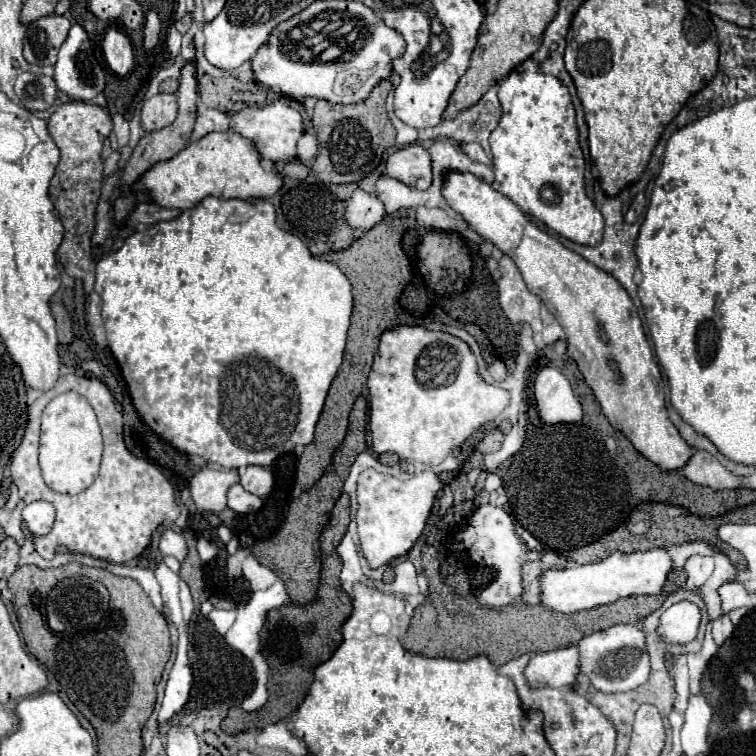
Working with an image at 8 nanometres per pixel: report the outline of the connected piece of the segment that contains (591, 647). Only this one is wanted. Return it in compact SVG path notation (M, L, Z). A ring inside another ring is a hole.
M616 624L608 630L600 630L590 636L584 636L578 642L578 650L580 650L580 672L584 672L590 678L592 686L600 692L628 692L628 690L634 690L644 684L649 678L650 658L646 651L648 650L646 632L638 624Z

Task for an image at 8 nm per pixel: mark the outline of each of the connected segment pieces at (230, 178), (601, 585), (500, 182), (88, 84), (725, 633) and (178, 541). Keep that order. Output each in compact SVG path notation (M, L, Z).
M210 132L204 138L190 142L174 158L152 166L142 176L142 182L134 184L134 192L140 202L148 200L164 208L188 210L206 196L240 200L272 198L280 190L280 184L284 184L284 180L276 170L268 172L260 166L260 152L256 152L252 140L238 132Z
M654 548L648 552L632 552L622 554L614 552L606 560L600 560L596 564L572 564L566 570L552 570L546 572L540 580L542 588L542 606L556 610L556 612L578 612L578 610L590 610L602 604L616 602L626 596L636 594L660 594L668 576L672 572L672 556L664 548Z
M526 60L498 84L498 100L502 106L502 118L490 136L496 176L492 184L494 190L510 198L524 214L544 222L556 234L578 244L596 246L602 240L604 218L584 190L584 156L578 144L576 114L568 88L552 74L542 74L538 62Z
M72 24L70 32L68 32L68 38L66 38L66 42L62 44L62 48L58 52L58 62L54 66L54 80L56 80L56 86L68 98L82 100L82 102L94 100L104 90L104 86L106 86L104 72L102 72L100 64L94 58L94 52L92 52L92 44L88 40L88 34L86 34L86 30L80 24Z
M728 616L716 618L716 620L712 622L712 638L714 638L714 642L716 642L718 646L724 644L724 640L728 640L728 636L732 634L732 630L734 630L734 624L732 624L732 620L730 620Z
M164 530L160 536L160 552L164 556L176 556L178 560L184 560L186 556L186 542L182 538L182 534L174 532L174 530Z

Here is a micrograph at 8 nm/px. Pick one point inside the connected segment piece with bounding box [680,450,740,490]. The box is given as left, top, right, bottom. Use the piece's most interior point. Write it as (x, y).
(703, 469)

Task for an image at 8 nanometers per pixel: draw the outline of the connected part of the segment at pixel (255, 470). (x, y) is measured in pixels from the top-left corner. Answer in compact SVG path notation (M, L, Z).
M248 466L240 474L240 484L244 486L246 492L256 494L260 498L266 498L268 492L272 492L272 488L274 488L274 476L268 468Z

